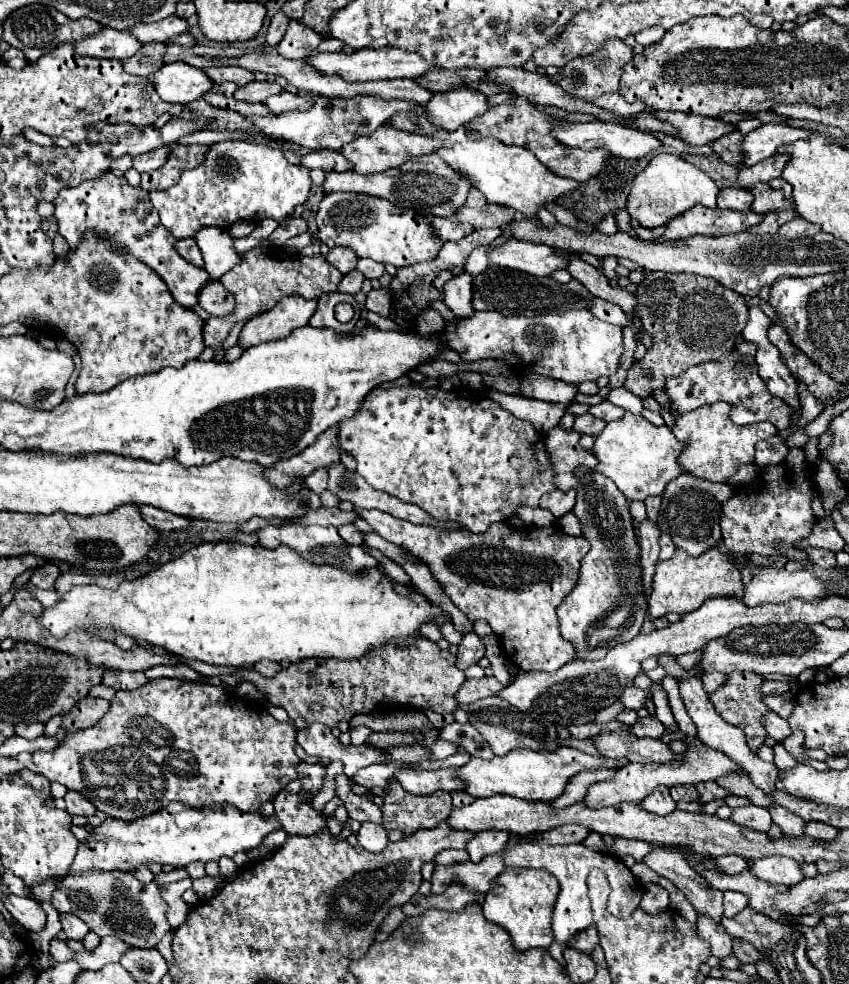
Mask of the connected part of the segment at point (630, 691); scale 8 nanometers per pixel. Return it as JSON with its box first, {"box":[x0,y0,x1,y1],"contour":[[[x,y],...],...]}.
{"box":[621,687,653,709],"contour":[[[627,687],[621,695],[621,701],[625,703],[625,709],[643,709],[647,705],[647,701],[653,697],[653,687],[649,687],[647,691],[639,689],[639,687]]]}

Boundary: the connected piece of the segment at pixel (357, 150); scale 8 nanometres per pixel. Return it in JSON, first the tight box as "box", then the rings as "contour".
{"box":[341,125,441,175],"contour":[[[381,125],[371,135],[365,135],[361,139],[355,139],[353,143],[345,145],[341,149],[341,153],[351,161],[355,173],[367,175],[367,173],[379,173],[379,171],[385,171],[385,169],[391,169],[391,167],[399,167],[409,157],[431,153],[437,147],[441,147],[439,139],[431,139],[431,137],[421,137],[421,135],[415,135],[415,133],[399,131],[399,129],[391,127],[391,125]]]}

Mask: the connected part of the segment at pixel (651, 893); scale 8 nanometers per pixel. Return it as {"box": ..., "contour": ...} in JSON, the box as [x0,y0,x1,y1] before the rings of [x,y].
{"box":[641,885,670,915],"contour":[[[645,885],[645,895],[641,899],[641,909],[649,915],[659,915],[670,905],[669,893],[660,885]]]}

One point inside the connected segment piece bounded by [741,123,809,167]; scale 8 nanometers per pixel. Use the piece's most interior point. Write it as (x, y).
(763, 142)

